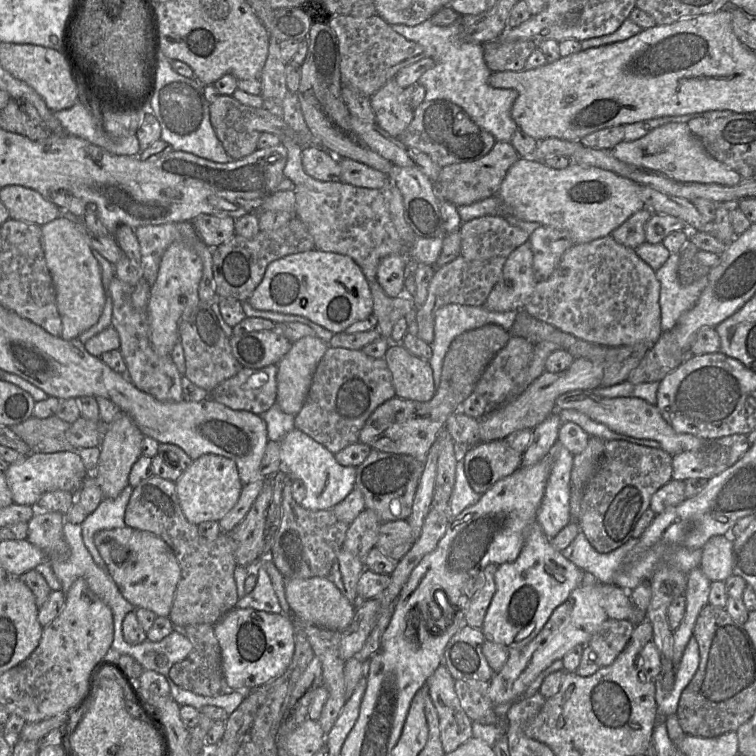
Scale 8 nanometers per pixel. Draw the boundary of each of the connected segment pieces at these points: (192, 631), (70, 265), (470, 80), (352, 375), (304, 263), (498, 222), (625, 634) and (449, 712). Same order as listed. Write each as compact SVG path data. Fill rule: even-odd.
M191 624L181 629L181 632L190 640L192 650L184 660L171 667L170 679L180 688L198 695L213 697L221 694L222 660L214 625Z
M66 216L41 226L45 260L51 274L56 292L57 308L62 321L62 335L64 340L77 338L84 331L95 325L104 309L105 291L102 284L101 267L93 256L92 248L86 232L82 232L77 223Z
M461 17L449 26L436 26L426 20L416 26L393 24L391 28L407 40L421 45L425 58L434 61L434 67L423 73L417 83L425 88L425 101L447 100L460 106L472 121L494 136L496 142L510 142L517 124L511 116L511 108L518 92L514 89L494 88L488 84L492 74L487 67L484 43L473 43L463 38Z
M328 347L313 374L303 407L295 415L295 428L335 455L358 442L359 433L372 412L395 396L392 374L384 357L374 358L362 350Z
M318 249L272 261L248 302L257 310L303 316L333 333L344 332L373 311L370 285L361 267L346 255Z
M485 215L463 222L459 227L461 251L458 257L438 268L430 282L424 304L416 313L416 334L426 343L434 339L436 311L447 304L481 306L499 281L509 255L525 243L530 234L509 224L505 216Z
M607 618L592 635L587 645L597 654L601 667L611 665L623 651L634 626L629 620Z
M444 664L428 678L429 696L439 718L440 739L445 753L450 753L473 736L473 721L460 705L455 679Z

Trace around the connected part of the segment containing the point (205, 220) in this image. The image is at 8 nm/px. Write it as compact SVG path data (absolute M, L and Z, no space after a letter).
M202 214L192 222L201 240L211 249L228 241L235 234L235 221L232 217L218 217Z

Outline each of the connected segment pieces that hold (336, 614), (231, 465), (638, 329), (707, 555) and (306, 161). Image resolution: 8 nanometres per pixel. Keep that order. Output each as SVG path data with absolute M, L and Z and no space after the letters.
M329 577L295 578L285 580L286 599L291 614L304 623L343 631L356 613L353 604L341 593Z
M212 453L193 460L175 483L183 514L197 526L204 521L222 519L237 503L244 487L236 463L230 458Z
M608 235L574 244L567 249L551 276L536 283L523 310L542 322L593 344L619 347L644 343L650 347L657 342L662 332L659 295L660 283L655 271L636 254L635 249L616 242Z
M731 535L711 537L702 548L700 567L711 581L725 581L732 576L733 538Z
M319 146L304 147L302 166L306 174L322 182L340 182L341 168L336 156Z

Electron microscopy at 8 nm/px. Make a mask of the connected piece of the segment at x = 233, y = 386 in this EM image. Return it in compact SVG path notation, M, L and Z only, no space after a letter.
M277 365L261 369L243 367L237 374L219 383L209 392L209 397L233 410L259 415L276 403L277 372Z

